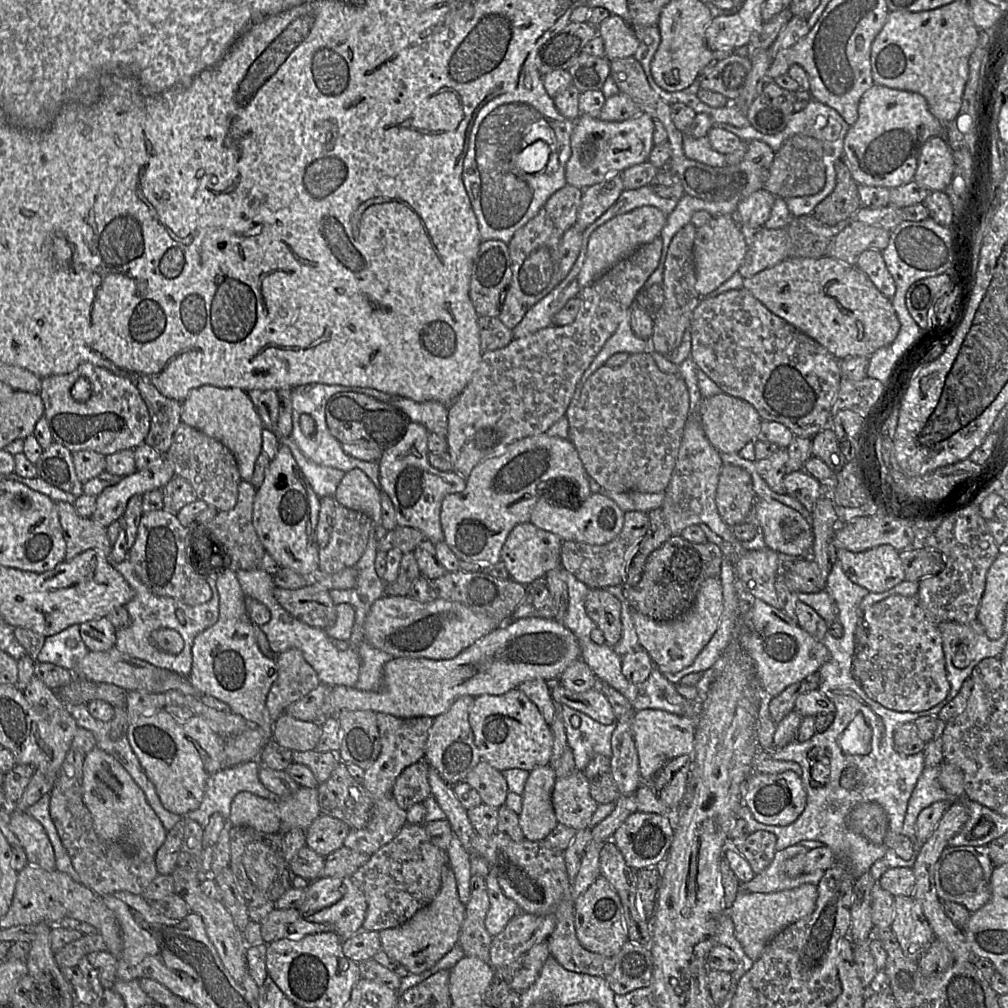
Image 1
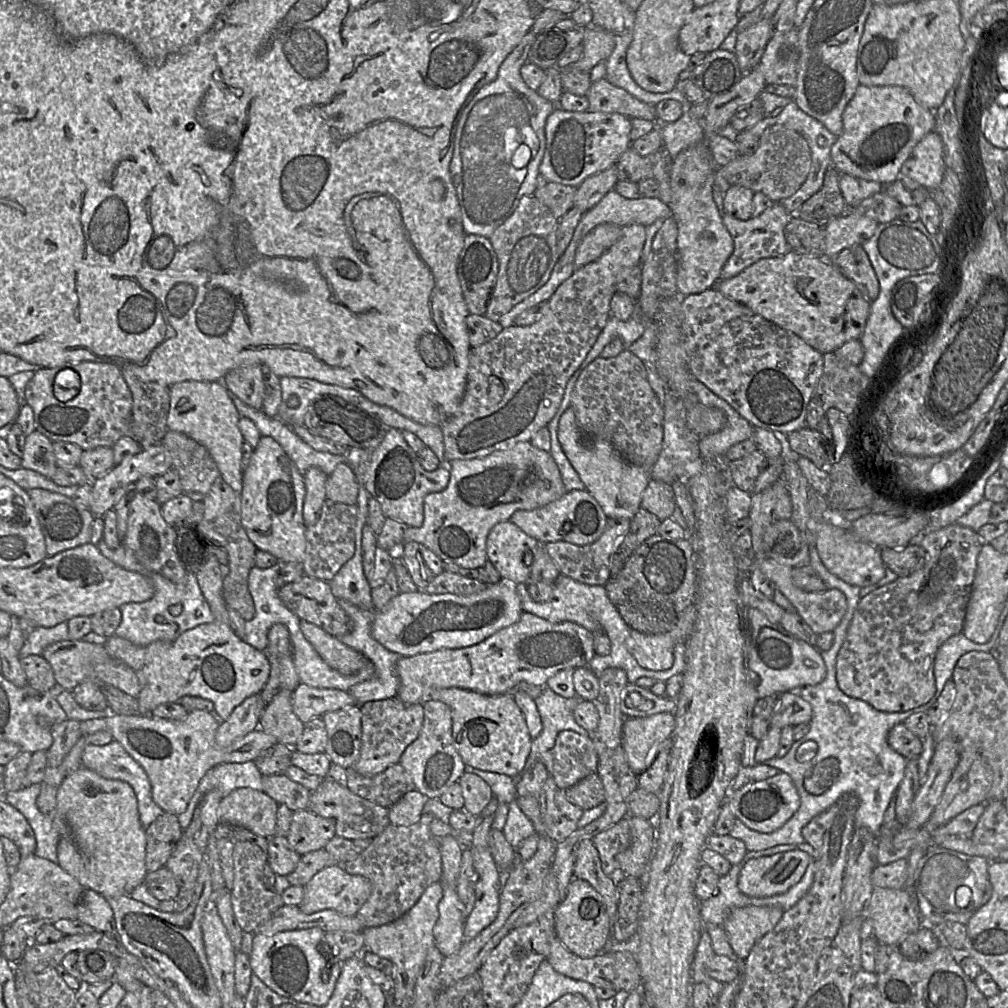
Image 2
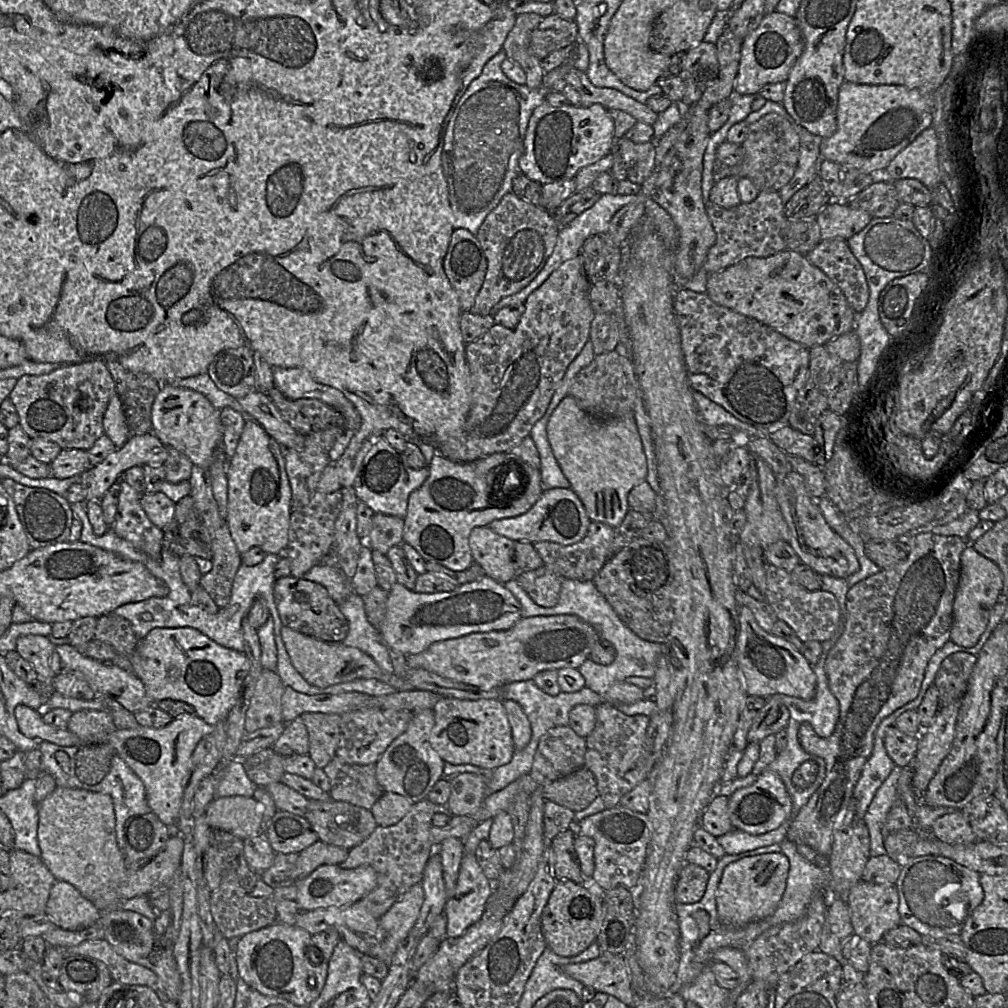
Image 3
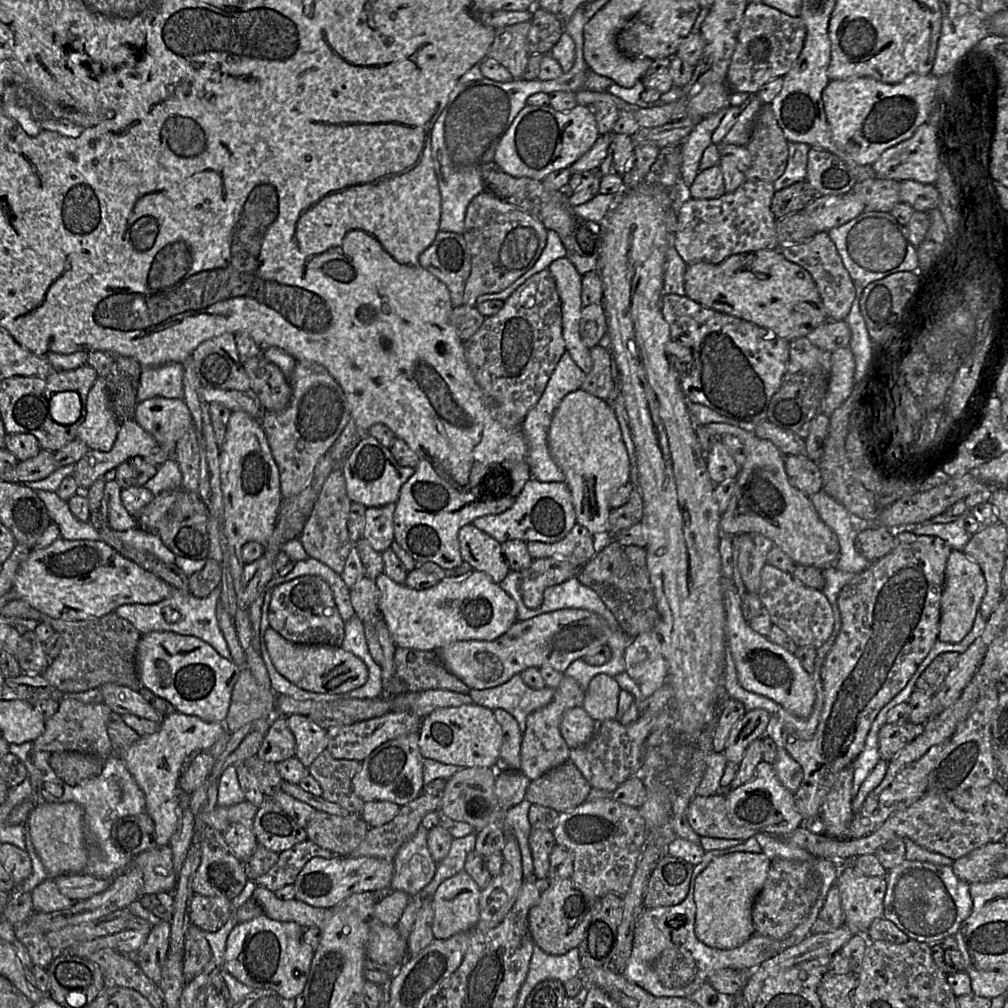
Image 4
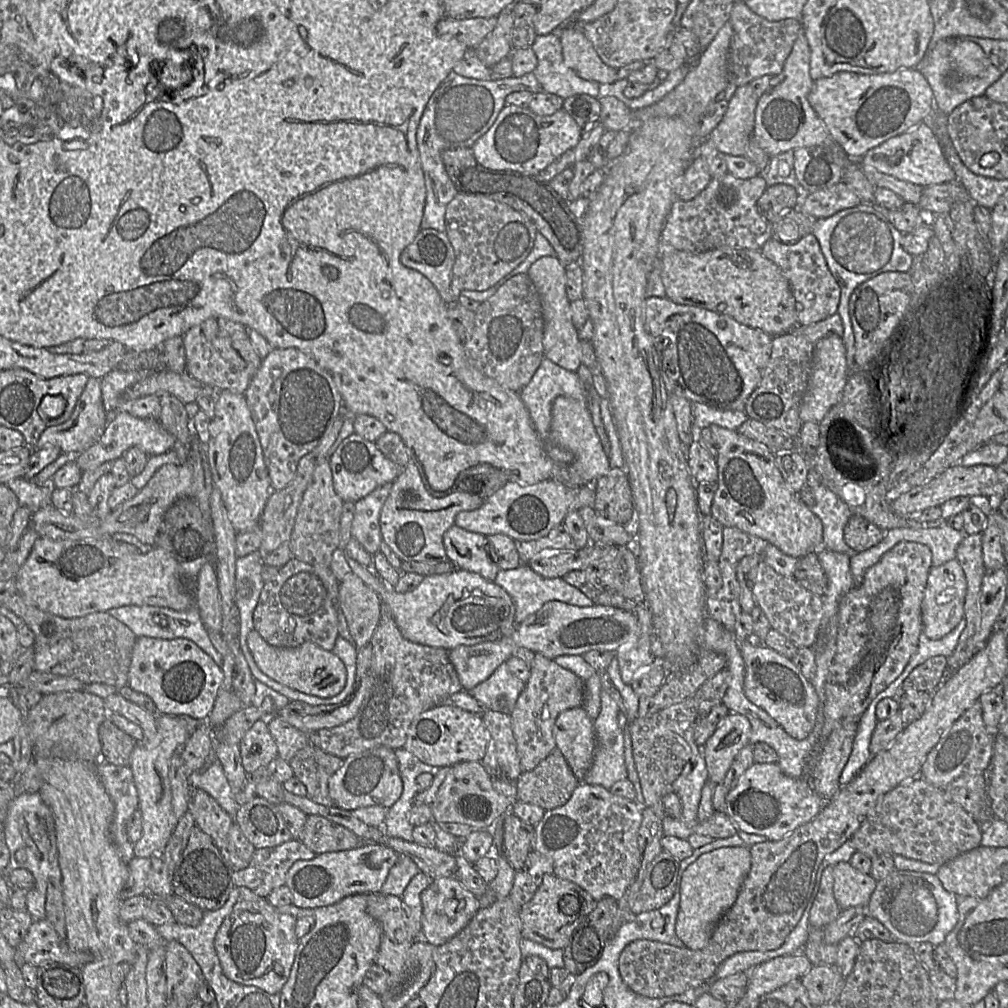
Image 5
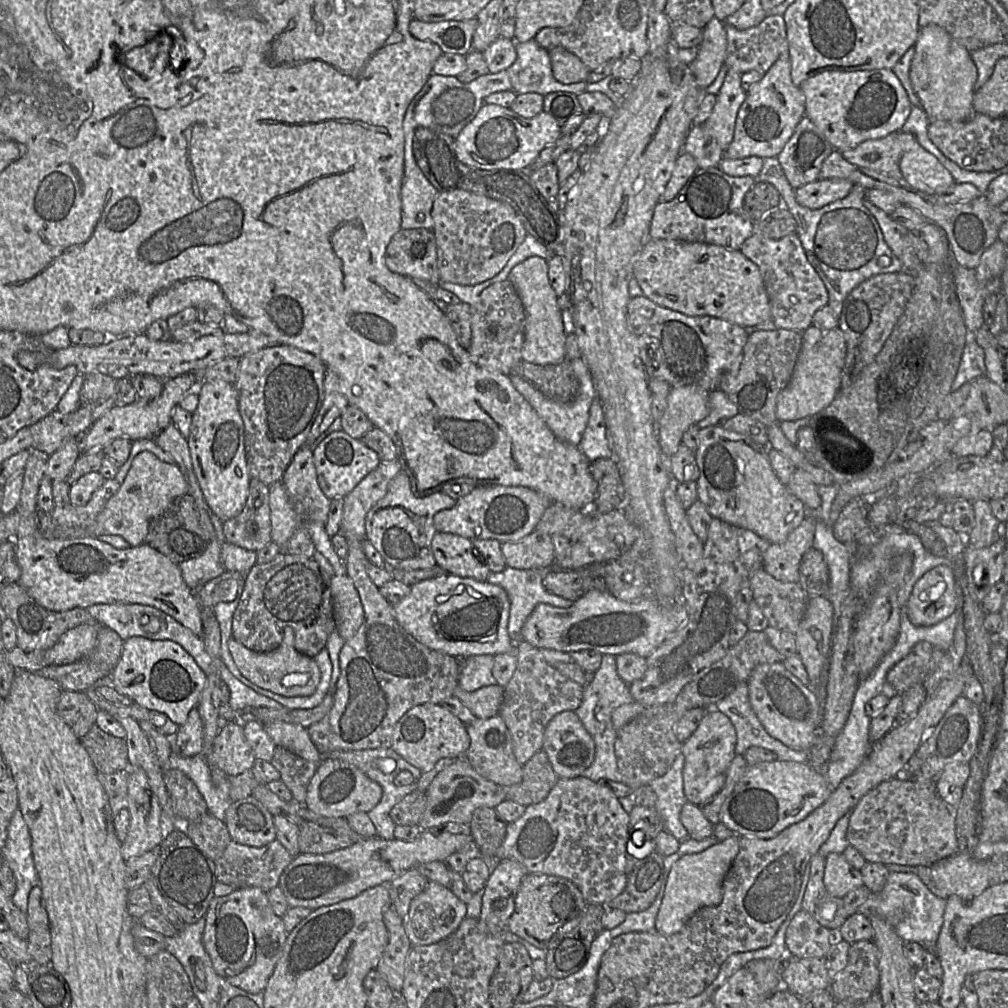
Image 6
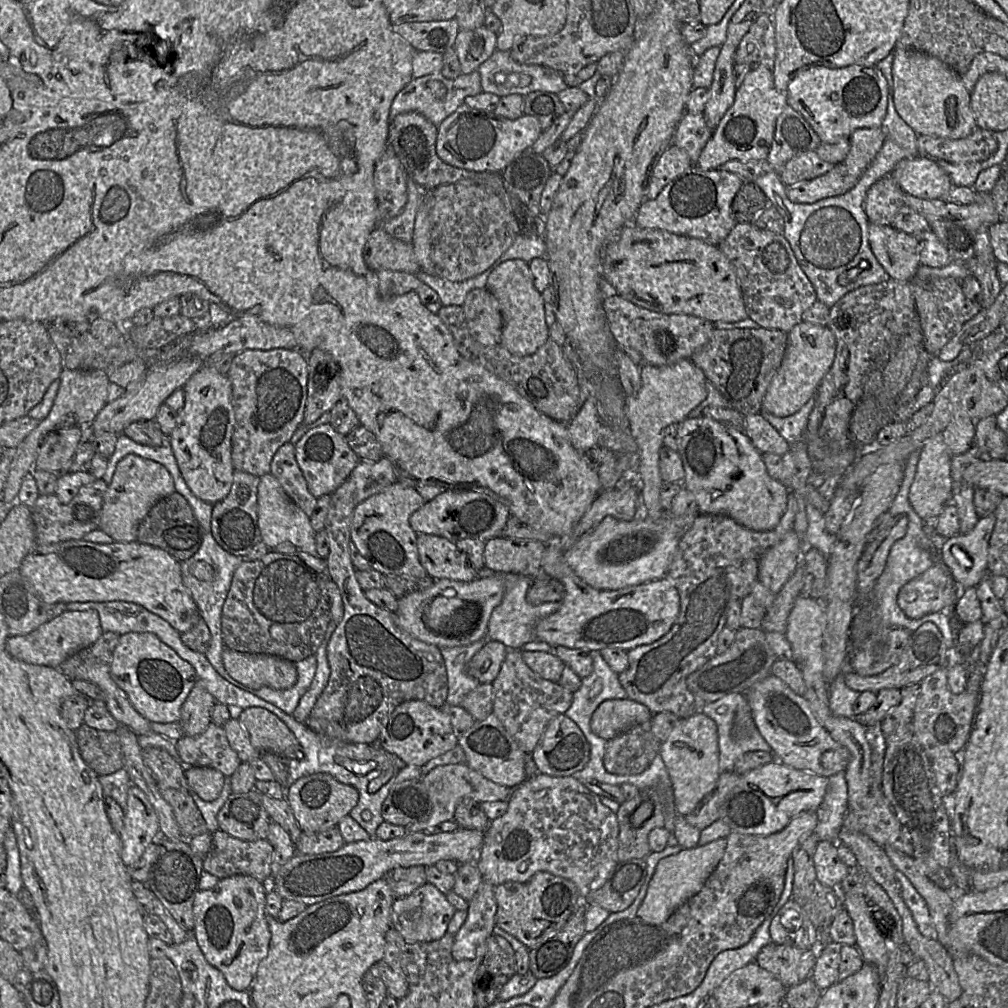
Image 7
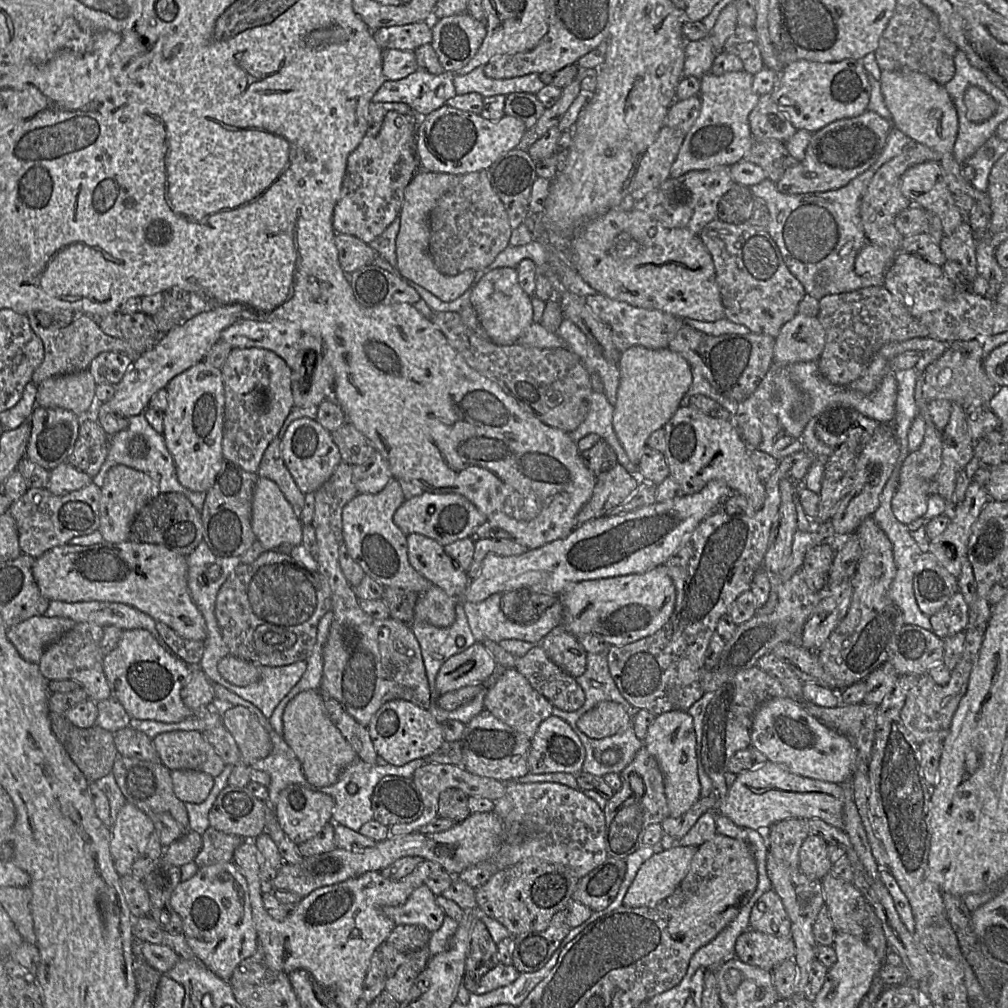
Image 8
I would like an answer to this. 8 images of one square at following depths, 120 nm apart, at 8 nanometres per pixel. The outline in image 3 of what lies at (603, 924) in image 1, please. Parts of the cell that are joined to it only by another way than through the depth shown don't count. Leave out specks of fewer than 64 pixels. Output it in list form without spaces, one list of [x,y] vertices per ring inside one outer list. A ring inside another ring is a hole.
[[[558,880],[541,917],[542,933],[547,948],[555,955],[573,957],[595,943],[603,920],[602,893],[590,880],[587,885],[571,880]]]

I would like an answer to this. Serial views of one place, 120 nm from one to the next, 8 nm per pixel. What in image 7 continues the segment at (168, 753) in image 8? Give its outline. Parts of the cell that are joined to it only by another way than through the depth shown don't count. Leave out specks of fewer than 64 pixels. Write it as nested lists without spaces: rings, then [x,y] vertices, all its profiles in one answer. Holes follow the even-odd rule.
[[[211,723],[202,733],[176,739],[179,761],[183,766],[205,766],[231,776],[241,764],[222,725]]]

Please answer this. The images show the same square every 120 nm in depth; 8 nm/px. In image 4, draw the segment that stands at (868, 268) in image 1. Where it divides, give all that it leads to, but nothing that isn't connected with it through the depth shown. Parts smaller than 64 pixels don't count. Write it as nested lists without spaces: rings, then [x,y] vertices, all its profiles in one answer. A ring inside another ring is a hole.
[[[817,232],[807,242],[796,245],[778,246],[777,250],[787,260],[802,266],[811,274],[826,309],[828,321],[845,321],[855,299],[856,290],[847,269],[843,265],[836,246],[828,233]]]

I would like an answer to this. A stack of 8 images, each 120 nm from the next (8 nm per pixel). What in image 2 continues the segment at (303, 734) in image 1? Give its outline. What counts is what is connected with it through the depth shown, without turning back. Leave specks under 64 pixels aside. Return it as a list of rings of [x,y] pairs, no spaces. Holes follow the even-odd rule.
[[[282,689],[273,696],[261,714],[259,729],[274,736],[279,743],[294,748],[305,723],[293,712],[291,694],[291,691]]]

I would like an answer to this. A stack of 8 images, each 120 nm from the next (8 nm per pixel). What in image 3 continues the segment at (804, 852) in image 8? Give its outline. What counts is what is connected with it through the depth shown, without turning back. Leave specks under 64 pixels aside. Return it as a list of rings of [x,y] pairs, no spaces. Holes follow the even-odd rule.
[[[862,879],[849,889],[845,902],[849,906],[856,938],[863,938],[871,944],[876,944],[882,942],[887,931],[902,925],[898,911],[899,895],[895,885],[873,884]]]

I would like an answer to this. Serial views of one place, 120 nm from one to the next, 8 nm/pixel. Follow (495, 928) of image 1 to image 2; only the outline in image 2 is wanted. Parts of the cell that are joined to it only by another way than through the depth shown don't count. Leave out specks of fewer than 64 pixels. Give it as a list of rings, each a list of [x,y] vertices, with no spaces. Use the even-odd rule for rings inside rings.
[[[493,814],[477,816],[478,824],[471,833],[469,850],[473,859],[473,867],[477,874],[475,885],[475,903],[470,914],[465,918],[463,926],[464,940],[477,936],[488,927],[496,918],[499,910],[499,893],[502,886],[502,873],[498,870],[488,848],[487,837],[493,822]]]

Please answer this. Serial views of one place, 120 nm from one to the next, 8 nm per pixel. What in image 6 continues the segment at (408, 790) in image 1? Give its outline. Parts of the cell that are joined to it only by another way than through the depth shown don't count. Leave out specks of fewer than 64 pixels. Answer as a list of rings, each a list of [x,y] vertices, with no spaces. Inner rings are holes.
[[[276,747],[270,763],[280,772],[280,780],[293,795],[293,801],[304,804],[307,788],[319,763],[303,759],[291,751]]]

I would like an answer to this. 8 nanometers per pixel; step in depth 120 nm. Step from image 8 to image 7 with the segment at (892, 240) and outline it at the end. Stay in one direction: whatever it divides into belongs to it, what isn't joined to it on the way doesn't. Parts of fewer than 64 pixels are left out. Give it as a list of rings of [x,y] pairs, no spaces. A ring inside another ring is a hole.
[[[976,128],[969,136],[961,139],[918,135],[918,155],[950,163],[984,161],[997,150],[996,132]],[[892,174],[877,180],[866,192],[864,211],[869,224],[892,225],[896,212],[904,205],[904,192]]]

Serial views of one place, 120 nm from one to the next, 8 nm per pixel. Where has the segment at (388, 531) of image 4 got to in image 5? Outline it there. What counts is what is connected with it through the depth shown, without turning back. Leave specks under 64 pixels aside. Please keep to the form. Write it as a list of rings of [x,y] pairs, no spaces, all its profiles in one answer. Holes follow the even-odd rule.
[[[392,483],[384,484],[355,502],[352,538],[357,540],[372,555],[379,552],[383,542],[380,514],[391,487]]]

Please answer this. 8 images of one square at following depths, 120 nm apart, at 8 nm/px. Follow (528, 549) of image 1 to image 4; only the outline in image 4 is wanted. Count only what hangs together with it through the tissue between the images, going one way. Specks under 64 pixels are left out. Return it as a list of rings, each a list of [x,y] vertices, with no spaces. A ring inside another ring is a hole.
[[[474,525],[463,526],[458,539],[463,561],[487,574],[493,582],[500,583],[511,571],[502,554],[501,543]]]

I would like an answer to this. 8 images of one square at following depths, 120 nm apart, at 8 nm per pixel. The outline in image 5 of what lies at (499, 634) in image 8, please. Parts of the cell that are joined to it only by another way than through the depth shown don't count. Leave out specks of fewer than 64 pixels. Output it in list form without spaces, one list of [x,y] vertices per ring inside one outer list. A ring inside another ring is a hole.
[[[521,564],[515,569],[500,569],[494,582],[502,587],[515,604],[515,624],[520,624],[528,616],[538,611],[548,601],[561,601],[570,605],[587,607],[595,604],[576,587],[568,584],[563,578],[545,578],[537,574],[527,564]]]

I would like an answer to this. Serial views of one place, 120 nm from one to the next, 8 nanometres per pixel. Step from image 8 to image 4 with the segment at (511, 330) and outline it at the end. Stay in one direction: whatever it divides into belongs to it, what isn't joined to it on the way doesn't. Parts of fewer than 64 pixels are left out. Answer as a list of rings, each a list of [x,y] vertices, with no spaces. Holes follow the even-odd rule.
[[[566,257],[554,260],[548,269],[555,279],[556,289],[561,300],[562,335],[566,352],[586,374],[592,368],[592,359],[589,348],[583,343],[579,333],[583,307],[581,301],[582,275]]]

